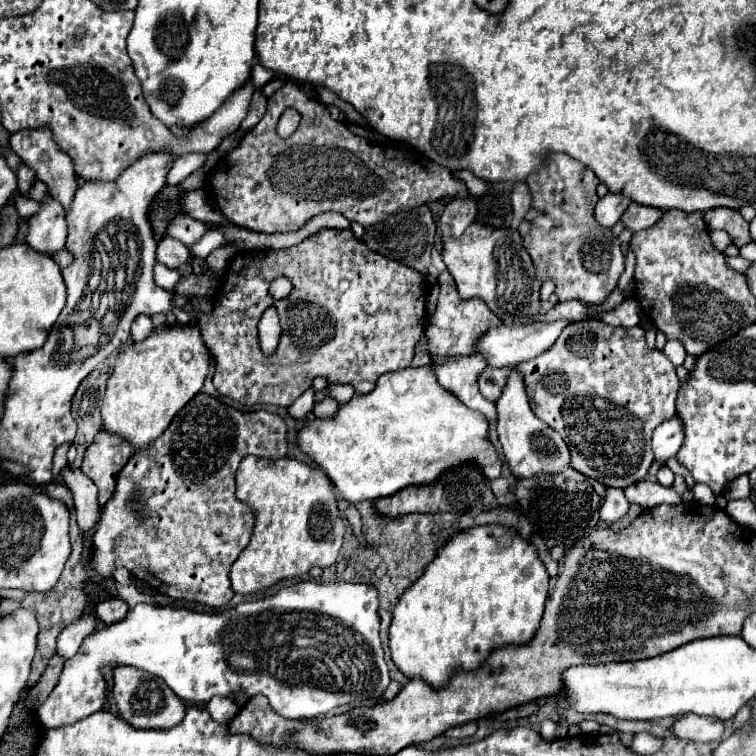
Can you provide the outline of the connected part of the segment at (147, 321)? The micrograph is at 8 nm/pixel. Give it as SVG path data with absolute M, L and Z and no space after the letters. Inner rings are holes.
M137 316L131 324L131 338L133 342L139 342L139 340L145 340L153 330L153 324L151 324L151 318L149 316Z

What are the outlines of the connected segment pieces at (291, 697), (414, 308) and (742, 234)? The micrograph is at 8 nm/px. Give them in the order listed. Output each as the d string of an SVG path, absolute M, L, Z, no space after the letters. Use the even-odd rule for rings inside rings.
M297 582L271 596L247 600L217 614L199 614L187 608L143 602L135 604L121 622L109 624L83 640L77 654L65 662L61 682L37 708L37 722L43 728L59 728L101 710L107 700L107 680L103 672L119 666L141 668L163 678L179 698L197 706L205 706L213 696L231 698L245 694L253 698L261 692L277 714L299 720L323 716L343 704L373 706L381 702L389 686L389 670L379 640L377 588L355 582Z
M349 228L321 230L295 248L241 252L231 260L231 268L225 276L225 290L227 292L215 296L213 312L199 318L199 326L217 364L213 376L217 392L243 406L291 406L307 388L311 388L311 382L317 376L323 376L331 384L351 384L355 394L369 394L381 374L411 364L415 346L425 332L425 298L429 290L425 274L371 252ZM277 276L287 276L293 282L293 292L285 300L271 300L269 296L269 282ZM271 304L277 306L283 320L283 340L279 352L269 358L263 356L259 348L257 322L261 312Z
M713 208L705 212L705 224L711 230L725 230L731 242L741 248L751 242L749 222L733 208Z

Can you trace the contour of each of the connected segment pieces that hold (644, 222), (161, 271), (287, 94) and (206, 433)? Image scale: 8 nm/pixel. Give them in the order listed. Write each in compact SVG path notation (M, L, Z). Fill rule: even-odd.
M631 202L621 220L625 222L625 228L639 232L639 230L653 226L661 216L663 216L663 210L659 210L659 208L651 208L651 206Z
M155 262L153 278L155 278L155 282L157 282L161 288L173 292L173 290L175 290L175 284L177 284L177 280L179 280L179 272L177 272L177 270L171 270L171 268L165 268L161 262Z
M287 82L277 90L267 104L267 114L263 120L249 130L241 144L219 160L217 168L211 174L211 196L221 212L231 218L237 226L243 226L253 232L295 232L303 224L321 212L341 212L345 218L355 220L363 226L377 224L389 216L389 212L399 212L399 208L415 208L429 200L439 200L445 196L467 196L467 188L461 180L455 182L453 172L427 160L425 156L409 156L397 146L385 146L369 142L361 136L355 136L343 120L335 120L329 108L321 102L311 100L297 84ZM295 108L301 114L297 130L289 138L277 134L277 122L283 110Z
M199 392L193 400L187 402L187 406L183 406L175 418L171 420L167 432L163 432L163 436L159 436L157 440L153 440L147 448L141 448L137 450L129 462L125 464L125 468L119 472L119 478L117 478L117 488L115 488L115 494L113 498L105 504L103 512L101 512L101 520L99 520L99 526L97 526L97 532L93 536L93 558L91 558L91 566L97 574L101 576L109 576L113 574L113 570L121 564L125 566L133 576L137 576L139 580L145 580L149 582L151 586L155 586L159 592L171 596L171 598L179 598L179 600L191 600L191 602L201 602L201 604L207 604L211 608L221 608L225 606L231 598L233 598L233 588L231 588L231 582L229 582L229 568L233 564L233 560L243 552L243 548L249 544L251 540L251 532L253 532L253 512L235 498L235 472L239 468L239 462L245 458L245 456L264 457L267 459L275 460L275 458L283 458L287 454L287 426L285 426L285 420L279 416L279 414L273 414L273 412L267 412L267 410L257 410L257 412L241 412L237 408L231 408L223 402L219 402L215 396L209 396L209 394L203 394Z

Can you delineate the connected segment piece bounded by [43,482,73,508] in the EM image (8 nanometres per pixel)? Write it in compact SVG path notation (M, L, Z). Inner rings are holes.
M51 482L51 484L45 484L45 486L43 486L43 490L45 490L51 498L59 498L59 500L63 500L67 506L71 506L71 508L73 508L71 492L69 492L63 484L55 484L55 482Z

